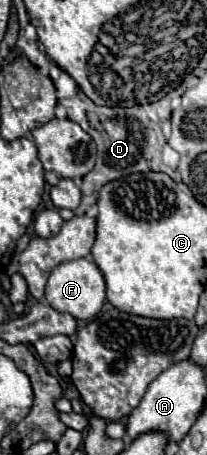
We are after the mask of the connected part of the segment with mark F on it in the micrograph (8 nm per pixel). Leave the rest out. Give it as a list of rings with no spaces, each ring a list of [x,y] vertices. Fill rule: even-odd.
[[[92,258],[70,260],[70,262],[64,262],[52,270],[48,284],[46,284],[46,296],[44,298],[58,312],[68,312],[76,320],[92,320],[104,304],[106,282],[104,282],[100,268],[96,266],[96,262]]]

